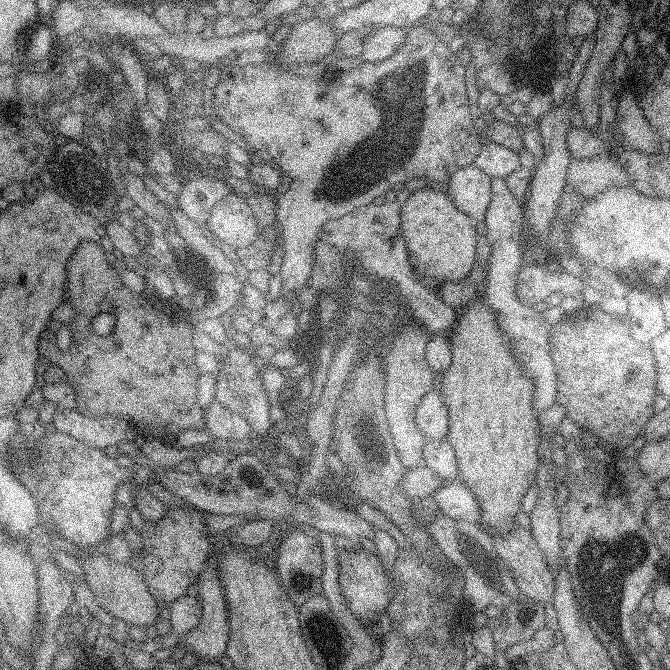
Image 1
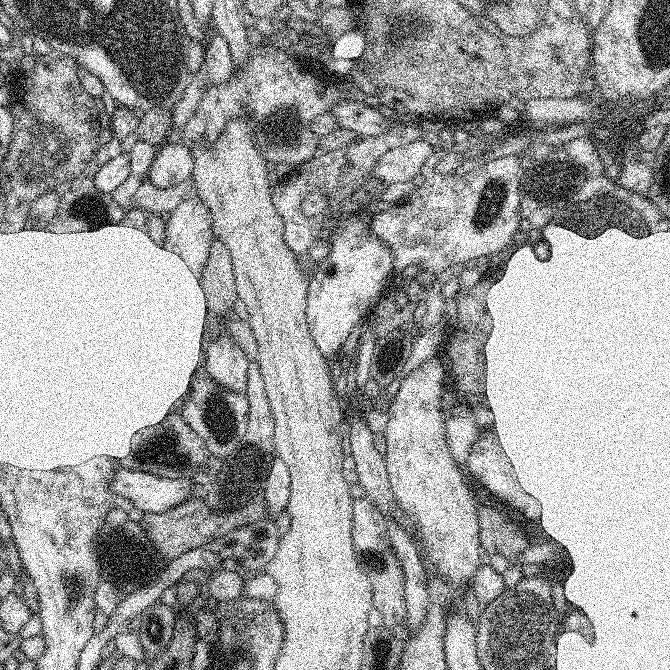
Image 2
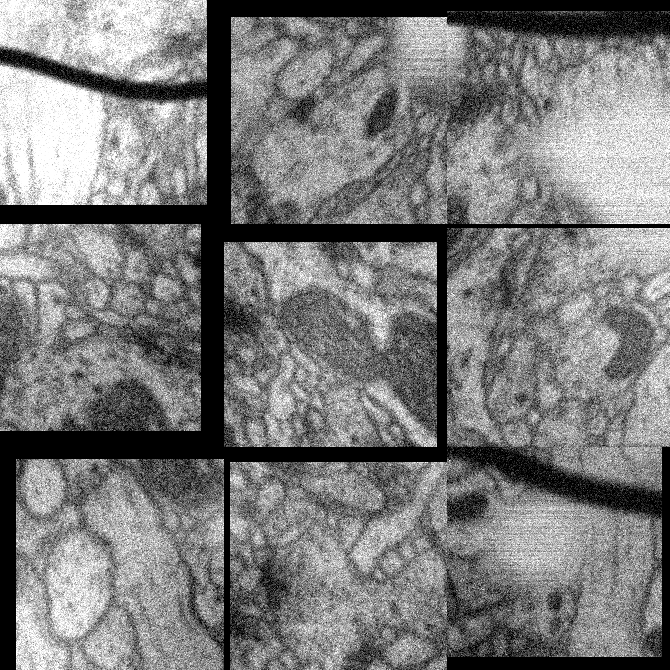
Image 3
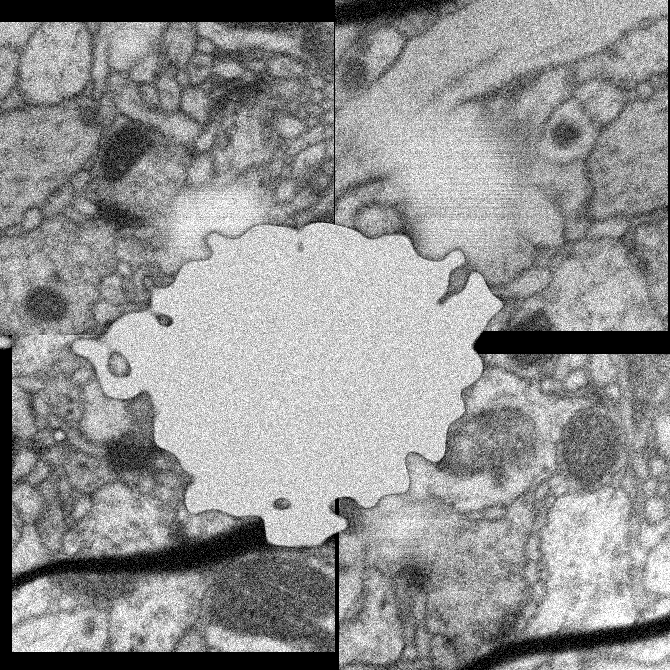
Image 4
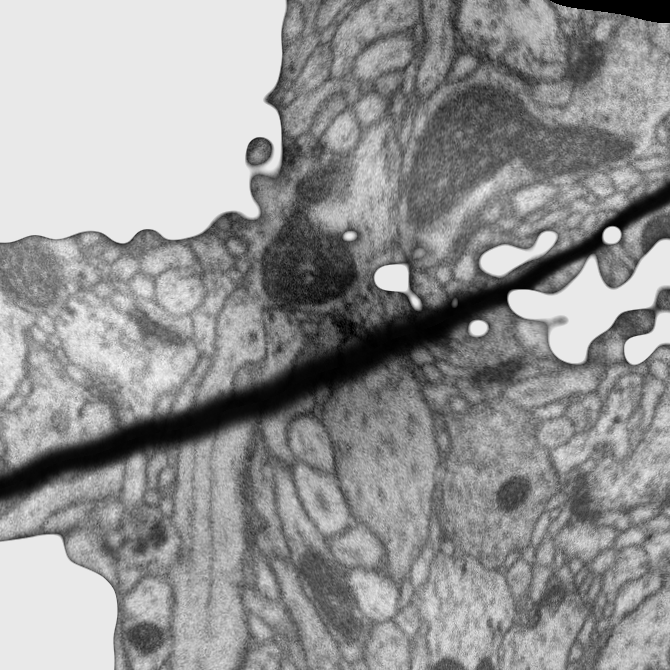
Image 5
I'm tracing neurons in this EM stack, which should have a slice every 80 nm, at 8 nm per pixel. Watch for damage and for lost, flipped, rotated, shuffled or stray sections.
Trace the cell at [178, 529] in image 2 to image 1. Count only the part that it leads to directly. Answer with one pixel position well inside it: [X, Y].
[529, 568]

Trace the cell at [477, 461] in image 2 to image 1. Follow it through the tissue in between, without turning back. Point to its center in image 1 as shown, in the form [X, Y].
[70, 483]

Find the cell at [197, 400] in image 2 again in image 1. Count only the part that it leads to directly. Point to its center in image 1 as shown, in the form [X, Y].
[438, 457]

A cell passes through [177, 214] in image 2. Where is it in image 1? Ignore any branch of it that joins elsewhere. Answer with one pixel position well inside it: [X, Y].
[440, 243]

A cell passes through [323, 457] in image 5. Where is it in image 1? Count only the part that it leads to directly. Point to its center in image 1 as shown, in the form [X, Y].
[432, 421]

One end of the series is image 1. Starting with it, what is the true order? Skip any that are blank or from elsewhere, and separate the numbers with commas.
1, 5, 4, 3, 2

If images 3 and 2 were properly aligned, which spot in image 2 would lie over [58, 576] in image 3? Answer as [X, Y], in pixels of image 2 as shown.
[176, 229]

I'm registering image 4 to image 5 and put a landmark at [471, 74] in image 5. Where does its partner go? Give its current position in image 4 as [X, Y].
[317, 564]

